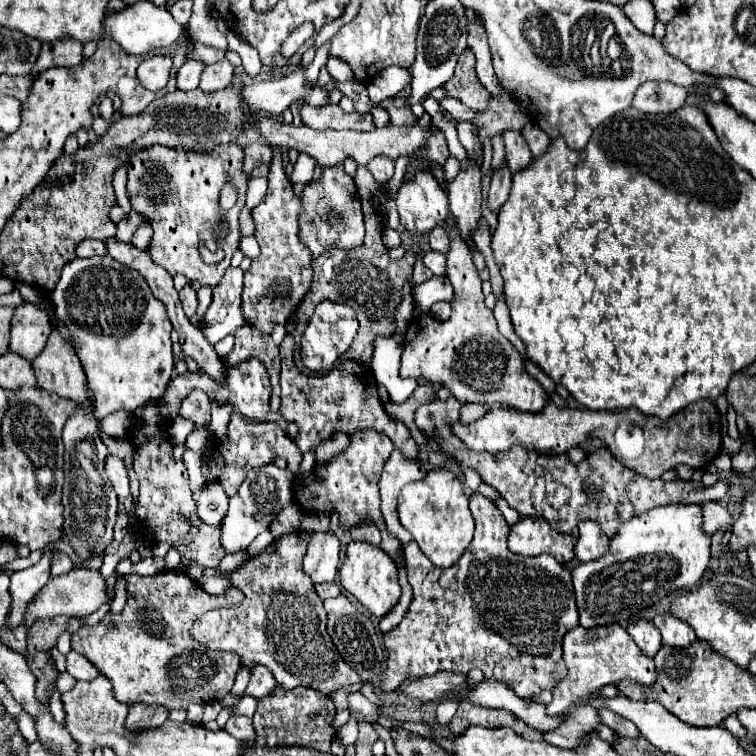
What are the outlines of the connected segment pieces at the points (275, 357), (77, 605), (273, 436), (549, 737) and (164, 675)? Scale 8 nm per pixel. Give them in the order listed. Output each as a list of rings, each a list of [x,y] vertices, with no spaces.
[[[243,324],[237,332],[235,332],[237,340],[235,340],[235,348],[223,358],[225,366],[237,366],[243,360],[249,358],[259,358],[267,372],[269,372],[269,380],[271,380],[271,402],[269,408],[273,412],[279,410],[279,348],[273,344],[269,334],[259,332],[257,328]]]
[[[73,568],[67,574],[49,578],[49,582],[39,590],[39,594],[25,608],[25,622],[29,626],[35,620],[43,620],[43,618],[55,618],[55,616],[69,616],[69,618],[71,616],[87,616],[87,614],[93,614],[105,600],[107,600],[105,580],[99,576],[99,572],[97,570]]]
[[[233,412],[231,414],[229,426],[227,426],[227,438],[223,438],[223,440],[217,442],[217,452],[223,458],[219,484],[223,486],[223,490],[227,492],[227,496],[233,496],[237,492],[237,488],[245,480],[245,472],[249,468],[269,464],[275,458],[285,458],[289,462],[289,470],[293,474],[297,474],[299,464],[301,464],[301,458],[303,458],[303,454],[297,450],[295,440],[291,440],[283,432],[283,428],[279,424],[269,422],[269,420],[249,420],[245,416],[241,416],[239,412]]]
[[[575,704],[565,722],[561,722],[561,726],[543,732],[545,742],[559,746],[559,748],[575,748],[581,744],[581,738],[589,732],[595,730],[595,726],[599,724],[599,714],[591,704]]]
[[[159,572],[155,576],[117,576],[127,580],[127,604],[123,612],[119,612],[119,622],[113,620],[113,616],[107,616],[97,626],[85,626],[79,632],[71,636],[71,650],[85,656],[91,664],[97,666],[97,670],[107,676],[113,684],[113,694],[119,702],[135,704],[163,704],[169,710],[173,708],[187,708],[189,702],[213,702],[223,700],[225,694],[231,692],[235,684],[235,676],[241,670],[241,658],[231,652],[215,652],[205,650],[205,646],[197,646],[189,638],[189,626],[195,618],[199,618],[203,612],[225,608],[227,604],[239,604],[243,600],[241,590],[227,588],[223,594],[213,596],[199,588],[197,582],[193,582],[185,572]]]

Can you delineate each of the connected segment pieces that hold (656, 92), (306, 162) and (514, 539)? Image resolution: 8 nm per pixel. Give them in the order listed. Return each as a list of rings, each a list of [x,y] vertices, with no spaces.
[[[645,82],[639,86],[639,90],[633,96],[633,108],[645,112],[645,114],[669,114],[679,110],[685,104],[687,88],[685,86],[673,86],[673,82]]]
[[[299,154],[297,162],[295,162],[295,168],[293,168],[293,174],[289,176],[289,182],[299,182],[299,184],[311,182],[313,174],[315,174],[315,168],[317,168],[315,158],[309,158],[307,154]]]
[[[521,518],[515,526],[511,526],[507,546],[515,554],[523,556],[539,556],[549,554],[557,562],[567,564],[575,558],[573,546],[577,542],[577,532],[563,534],[553,530],[545,518]]]

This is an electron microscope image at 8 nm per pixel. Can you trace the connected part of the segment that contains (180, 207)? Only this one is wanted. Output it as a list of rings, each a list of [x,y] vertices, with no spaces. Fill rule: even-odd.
[[[227,144],[227,160],[219,160],[219,154],[217,152],[195,152],[195,150],[187,150],[187,180],[177,180],[173,178],[173,174],[177,172],[177,164],[157,164],[157,152],[155,148],[147,148],[147,150],[141,150],[135,154],[133,160],[129,160],[129,180],[127,180],[127,196],[131,200],[131,206],[133,210],[145,214],[149,220],[151,220],[151,228],[155,230],[153,234],[153,240],[149,244],[149,254],[153,258],[153,262],[157,262],[159,266],[163,266],[171,276],[175,274],[185,274],[187,280],[197,280],[201,286],[215,286],[219,284],[219,280],[223,278],[225,270],[229,268],[229,260],[221,260],[219,264],[205,264],[201,260],[201,254],[199,254],[199,244],[205,240],[205,236],[213,230],[213,226],[225,222],[229,226],[229,234],[225,236],[223,240],[223,250],[225,254],[229,254],[229,258],[233,256],[233,252],[239,248],[239,210],[245,206],[245,190],[247,190],[247,176],[241,172],[241,160],[243,160],[243,148],[237,146],[237,144]],[[149,170],[161,170],[163,174],[161,176],[149,176],[149,174],[143,174],[143,172],[149,172]],[[225,184],[231,184],[237,188],[237,204],[229,210],[229,212],[221,212],[219,208],[219,192],[223,190]]]

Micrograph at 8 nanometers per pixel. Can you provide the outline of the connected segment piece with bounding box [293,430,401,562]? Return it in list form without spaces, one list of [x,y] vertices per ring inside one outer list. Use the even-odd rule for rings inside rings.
[[[361,430],[357,434],[351,434],[351,446],[345,448],[339,456],[333,458],[331,464],[325,468],[313,470],[313,474],[295,478],[293,482],[293,492],[297,494],[297,500],[301,502],[303,510],[317,510],[317,512],[329,512],[331,506],[337,508],[341,524],[345,528],[355,526],[359,520],[371,518],[379,530],[381,530],[381,548],[397,562],[397,554],[401,552],[401,544],[397,538],[387,534],[383,516],[379,510],[379,478],[383,472],[383,466],[387,458],[393,452],[393,442],[377,430]]]

